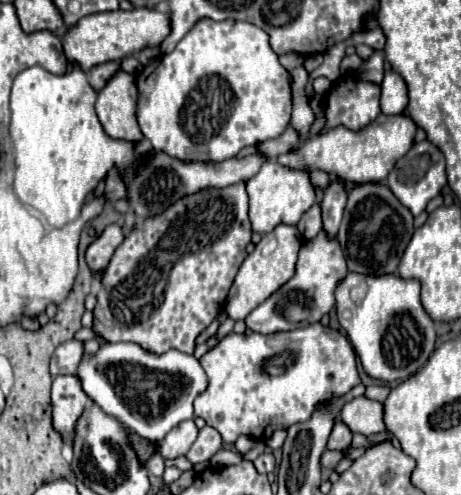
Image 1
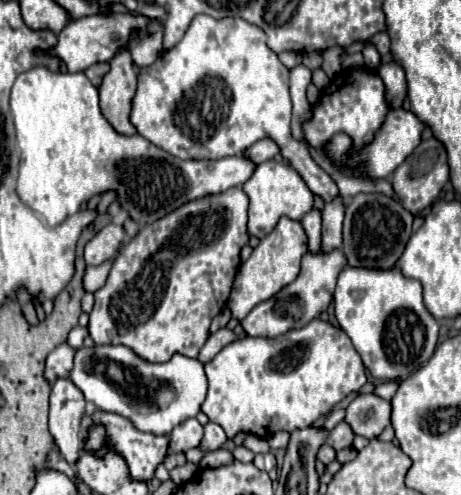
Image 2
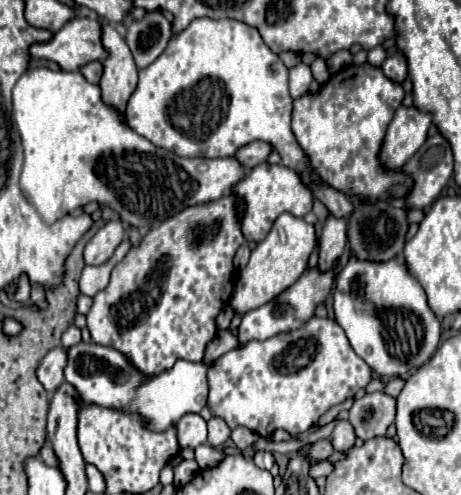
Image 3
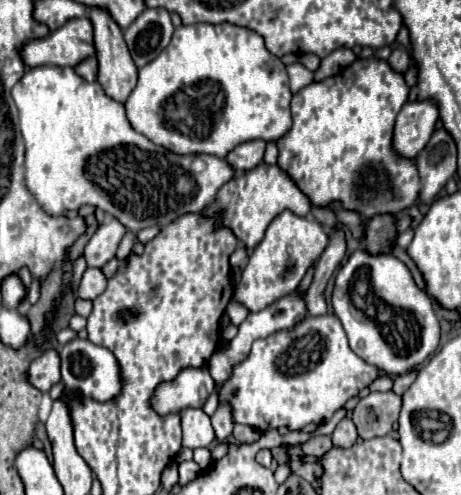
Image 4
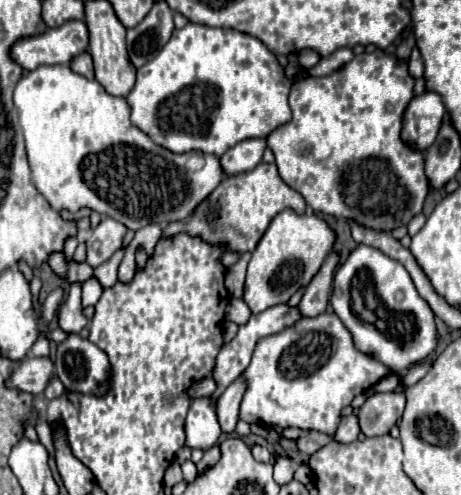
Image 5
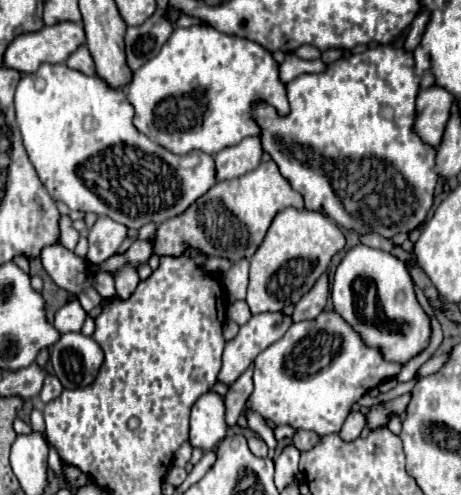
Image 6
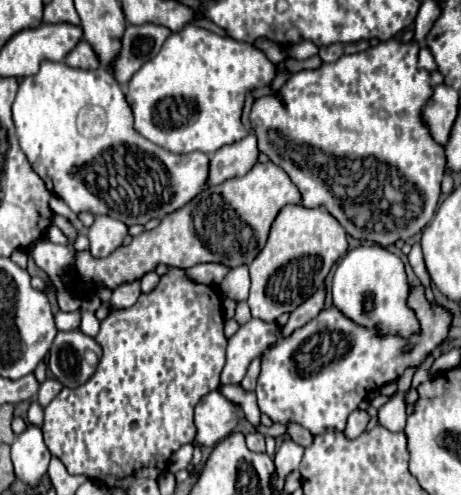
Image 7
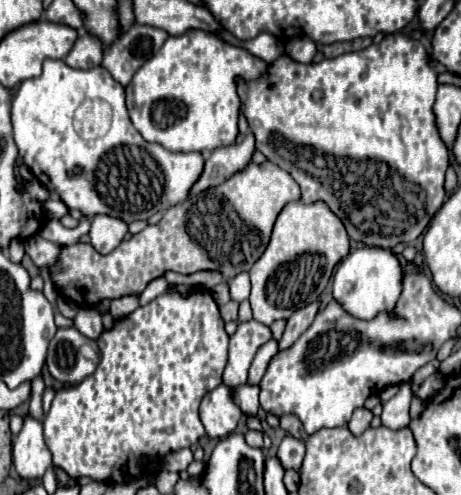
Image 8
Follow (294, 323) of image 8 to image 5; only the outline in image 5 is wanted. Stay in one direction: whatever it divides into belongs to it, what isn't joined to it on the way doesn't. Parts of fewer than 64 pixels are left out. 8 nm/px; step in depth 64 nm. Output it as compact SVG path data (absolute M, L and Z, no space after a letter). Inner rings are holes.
M332 250L324 264L320 266L320 270L316 272L316 276L310 280L302 300L300 300L300 312L302 316L318 316L326 310L328 306L328 292L330 292L330 284L332 284L332 276L334 276L334 268L340 260L340 254L336 250Z

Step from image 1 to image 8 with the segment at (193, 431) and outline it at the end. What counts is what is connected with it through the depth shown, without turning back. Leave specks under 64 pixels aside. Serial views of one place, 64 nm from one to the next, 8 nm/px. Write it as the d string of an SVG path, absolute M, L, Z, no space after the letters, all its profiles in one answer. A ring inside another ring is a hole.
M220 384L204 400L200 402L200 422L206 430L208 438L224 438L230 432L234 432L238 420L242 418L242 410L232 400L230 386Z

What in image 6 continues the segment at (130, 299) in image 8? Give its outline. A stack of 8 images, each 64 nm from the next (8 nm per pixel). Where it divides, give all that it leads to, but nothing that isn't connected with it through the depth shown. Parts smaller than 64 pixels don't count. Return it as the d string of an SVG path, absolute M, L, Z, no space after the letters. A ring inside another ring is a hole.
M124 264L122 270L116 274L116 296L128 298L134 292L138 280L140 280L140 276L134 270L134 266L132 264Z

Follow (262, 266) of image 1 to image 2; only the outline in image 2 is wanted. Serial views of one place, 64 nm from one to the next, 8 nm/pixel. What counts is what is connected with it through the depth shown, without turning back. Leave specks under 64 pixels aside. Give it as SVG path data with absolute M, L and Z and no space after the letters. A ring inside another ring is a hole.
M280 218L276 228L260 240L260 244L252 250L250 258L246 262L242 262L242 266L236 274L232 294L228 298L228 308L232 312L232 318L244 320L246 314L256 304L272 298L280 288L290 284L300 272L300 258L304 256L306 250L308 250L308 238L306 238L306 232L300 226L300 222L290 220L290 218Z

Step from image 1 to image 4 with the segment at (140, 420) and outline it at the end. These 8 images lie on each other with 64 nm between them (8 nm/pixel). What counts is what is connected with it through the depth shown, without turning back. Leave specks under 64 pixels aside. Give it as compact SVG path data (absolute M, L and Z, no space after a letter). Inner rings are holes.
M76 338L60 348L60 358L62 358L62 382L66 390L72 392L74 396L92 398L96 402L108 402L122 392L120 364L108 348L96 346L90 340ZM182 368L176 378L160 382L150 398L150 408L158 416L178 414L186 408L202 408L214 390L208 368Z

